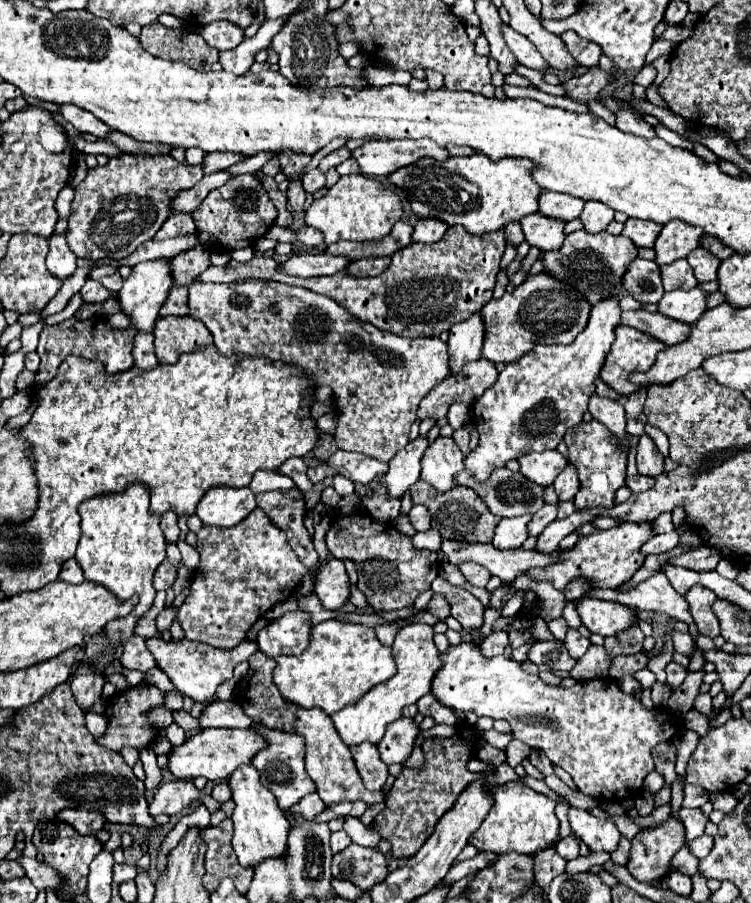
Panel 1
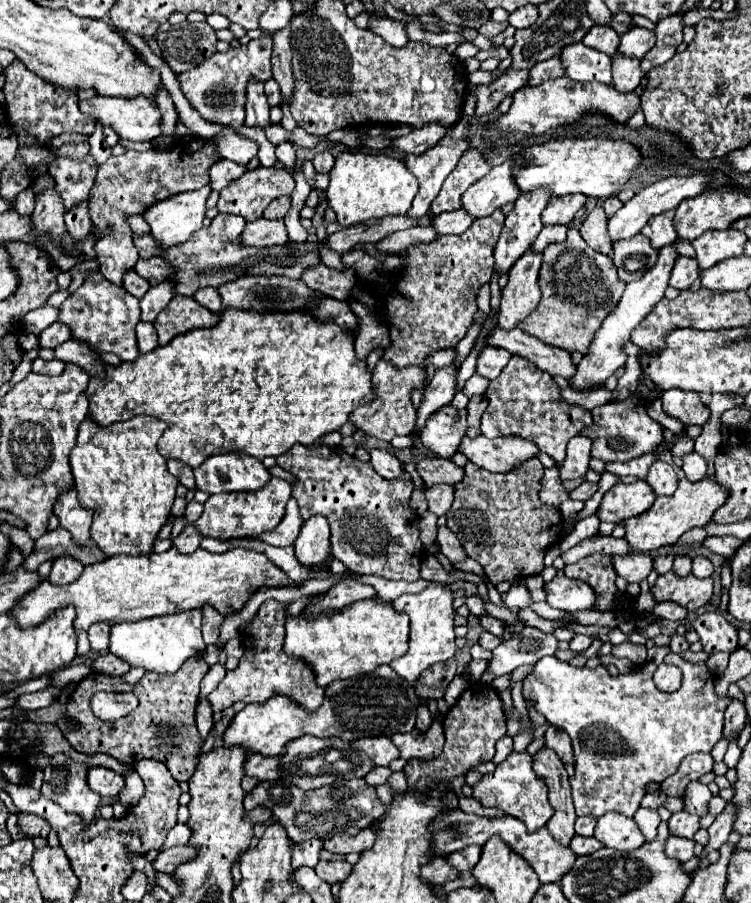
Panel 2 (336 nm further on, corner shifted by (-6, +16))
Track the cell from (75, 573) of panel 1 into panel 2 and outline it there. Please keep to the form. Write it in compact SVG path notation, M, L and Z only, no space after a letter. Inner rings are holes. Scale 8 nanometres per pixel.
M68 490L58 496L58 500L54 504L54 514L60 520L60 526L66 528L78 544L84 544L90 538L92 510L84 508L78 502L74 490Z

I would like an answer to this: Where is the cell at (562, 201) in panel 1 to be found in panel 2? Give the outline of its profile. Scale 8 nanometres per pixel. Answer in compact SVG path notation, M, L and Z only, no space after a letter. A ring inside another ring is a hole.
M582 194L572 196L552 196L548 206L542 212L542 224L564 224L568 226L576 212L586 204L586 198Z

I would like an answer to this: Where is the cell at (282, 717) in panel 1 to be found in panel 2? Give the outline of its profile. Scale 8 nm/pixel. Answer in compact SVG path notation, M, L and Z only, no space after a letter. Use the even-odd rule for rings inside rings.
M266 600L258 608L252 622L242 630L240 638L244 644L244 656L240 658L238 668L232 672L226 672L226 676L220 680L216 690L212 694L208 694L208 700L214 710L230 708L236 700L242 700L246 704L266 702L272 696L279 694L290 696L292 700L300 702L310 712L314 712L324 702L324 690L320 686L316 686L312 668L308 668L308 664L304 664L304 660L296 660L294 656L288 656L282 650L286 608L288 608L288 602Z

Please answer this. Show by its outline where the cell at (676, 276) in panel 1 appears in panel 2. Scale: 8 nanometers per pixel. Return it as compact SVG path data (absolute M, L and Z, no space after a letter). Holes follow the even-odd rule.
M680 256L670 274L670 286L676 290L688 290L698 278L698 262L694 258Z

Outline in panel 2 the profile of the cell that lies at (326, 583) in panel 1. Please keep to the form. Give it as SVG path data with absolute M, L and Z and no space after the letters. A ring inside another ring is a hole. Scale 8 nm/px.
M322 514L310 516L300 528L300 536L294 542L294 552L300 564L314 566L332 558L330 554L330 526Z

